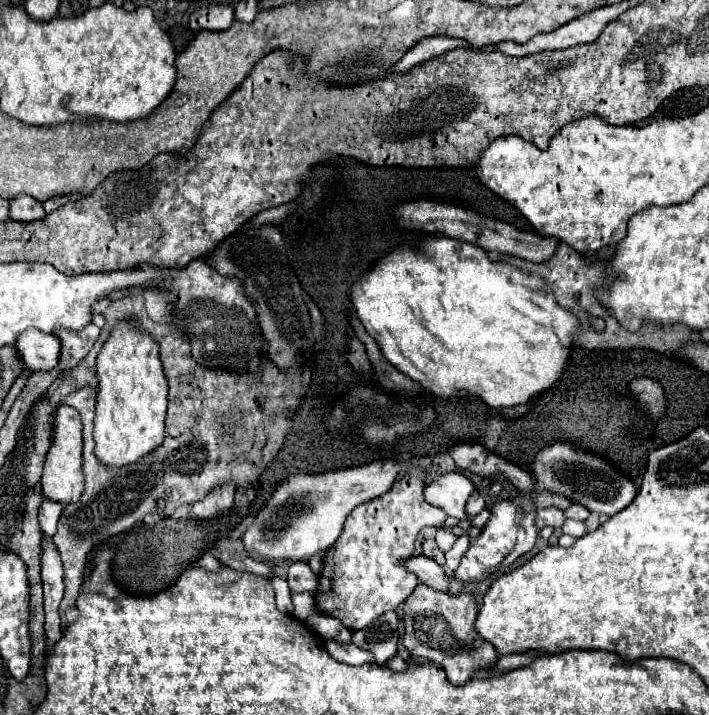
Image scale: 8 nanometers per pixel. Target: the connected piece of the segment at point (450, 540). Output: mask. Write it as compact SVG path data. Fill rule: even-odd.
M438 530L438 534L436 534L436 542L438 542L438 546L440 546L442 552L448 552L448 550L452 548L452 544L456 542L456 536L454 536L452 532Z

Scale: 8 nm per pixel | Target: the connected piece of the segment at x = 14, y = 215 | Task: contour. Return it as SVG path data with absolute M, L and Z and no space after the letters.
M18 194L10 200L10 218L20 222L32 222L38 218L44 218L44 208L38 200L32 200L28 194Z

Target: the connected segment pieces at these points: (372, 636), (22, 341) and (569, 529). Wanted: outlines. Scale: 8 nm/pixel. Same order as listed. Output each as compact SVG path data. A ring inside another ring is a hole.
M386 612L372 622L372 626L352 632L352 642L372 652L376 656L376 664L386 664L386 660L396 654L398 636L398 616L396 612Z
M26 330L20 334L16 348L32 370L50 370L56 366L60 356L60 340L54 334L44 334L42 330Z
M566 520L564 526L562 526L562 532L564 534L570 534L574 538L580 538L582 534L586 534L586 526L580 520Z

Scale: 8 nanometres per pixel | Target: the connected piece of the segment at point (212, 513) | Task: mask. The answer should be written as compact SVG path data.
M220 486L212 490L204 500L190 506L190 518L200 518L202 522L208 522L212 518L220 518L220 514L226 514L228 508L232 508L236 486Z

